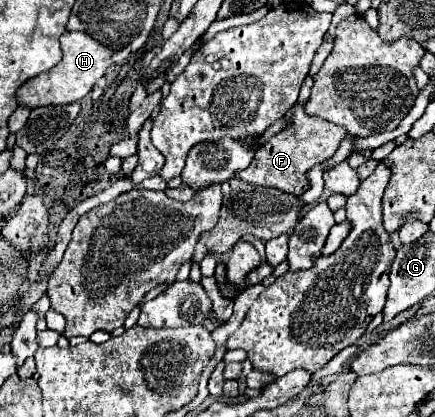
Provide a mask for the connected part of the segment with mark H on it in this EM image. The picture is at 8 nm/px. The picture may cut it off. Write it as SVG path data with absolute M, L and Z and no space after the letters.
M65 32L61 36L61 50L63 50L63 58L57 66L53 66L49 72L43 72L43 74L27 80L17 90L17 104L19 106L39 108L39 106L49 106L49 104L77 102L91 92L95 82L101 76L105 76L107 68L111 66L113 50L99 46L99 42L95 42L91 36L87 36L83 32Z

